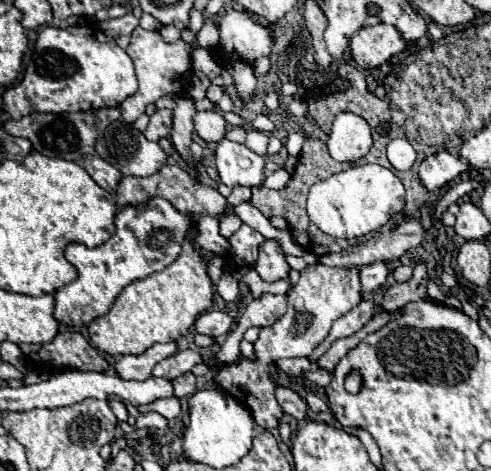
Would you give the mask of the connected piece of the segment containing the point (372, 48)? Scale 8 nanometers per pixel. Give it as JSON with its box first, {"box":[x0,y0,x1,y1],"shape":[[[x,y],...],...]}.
{"box":[350,25,406,69],"shape":[[[374,25],[360,29],[350,39],[350,49],[354,61],[364,69],[374,69],[388,61],[390,57],[404,51],[406,41],[394,25]]]}

